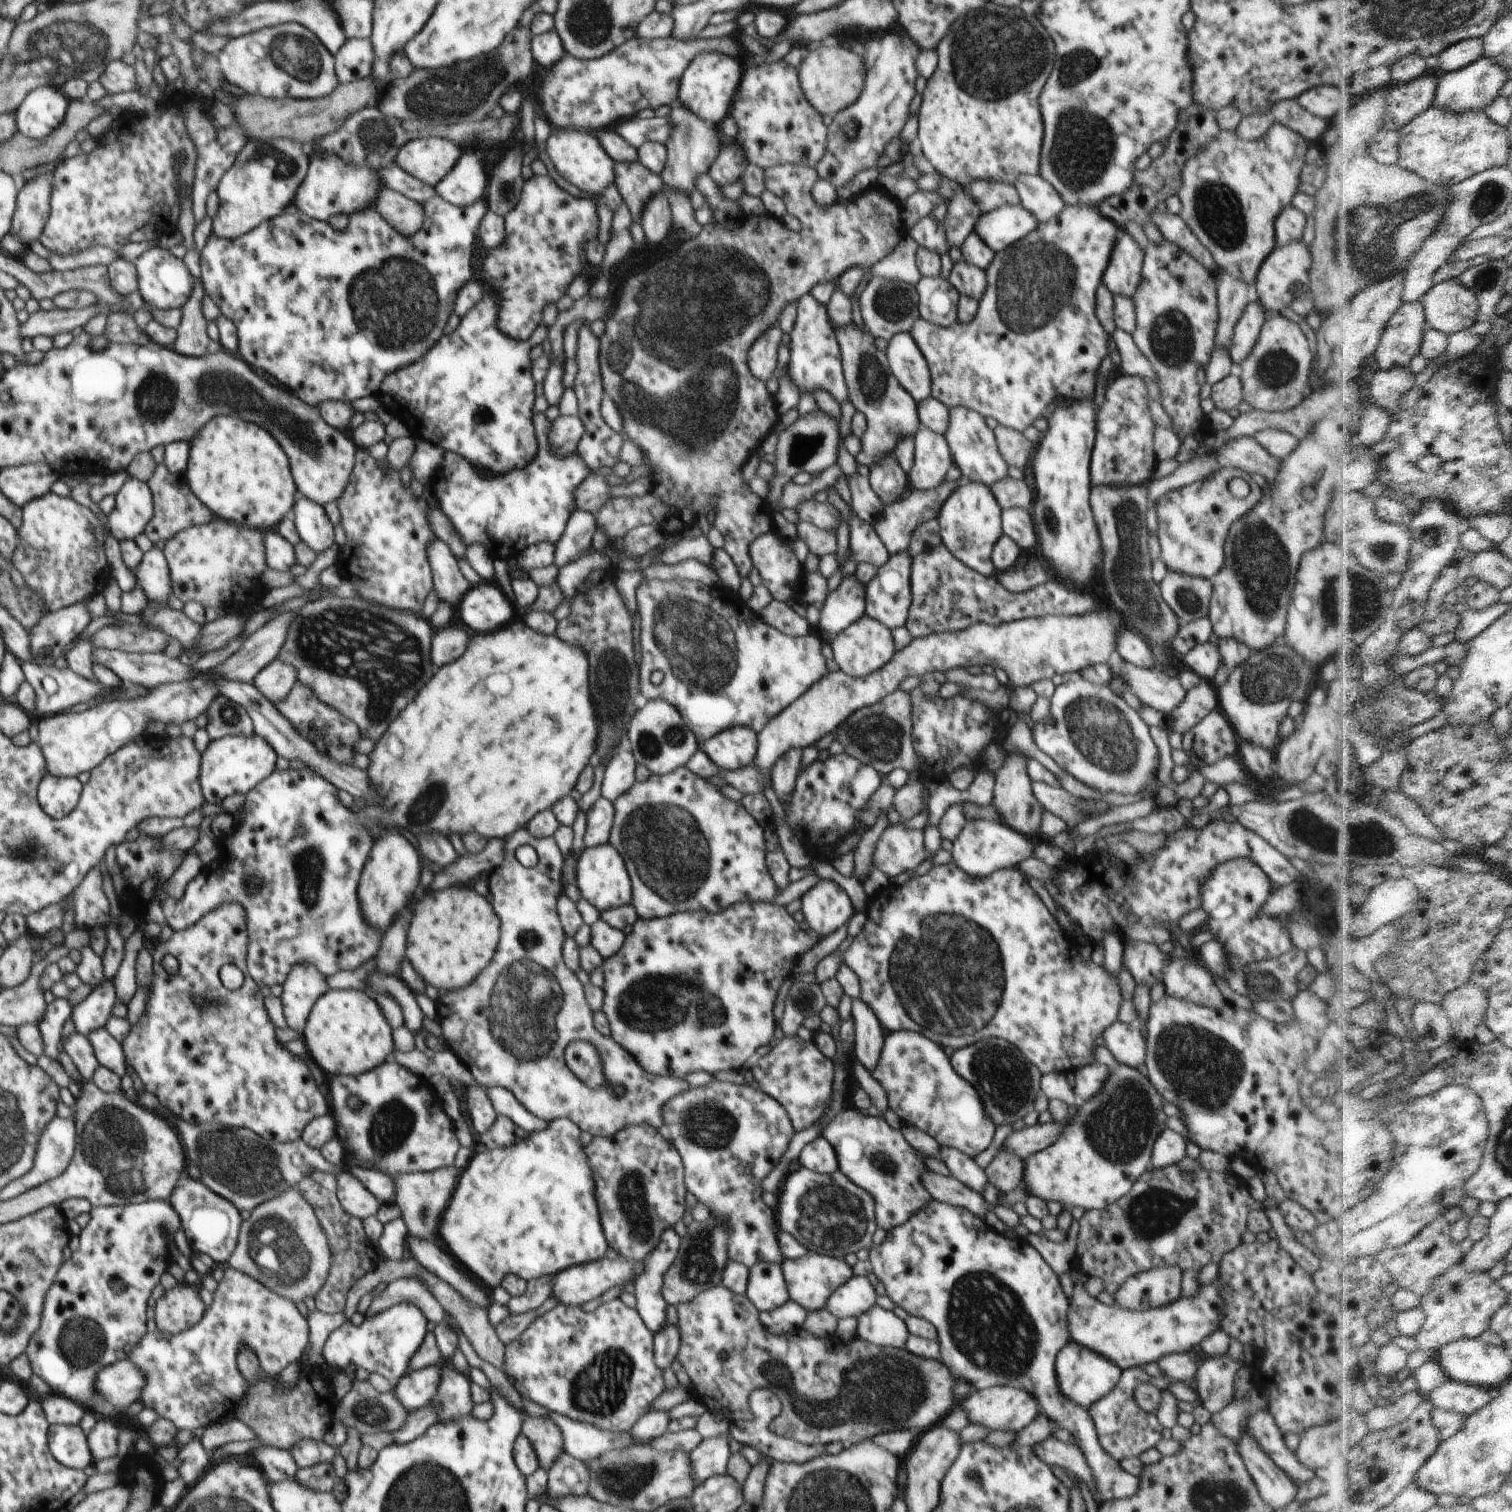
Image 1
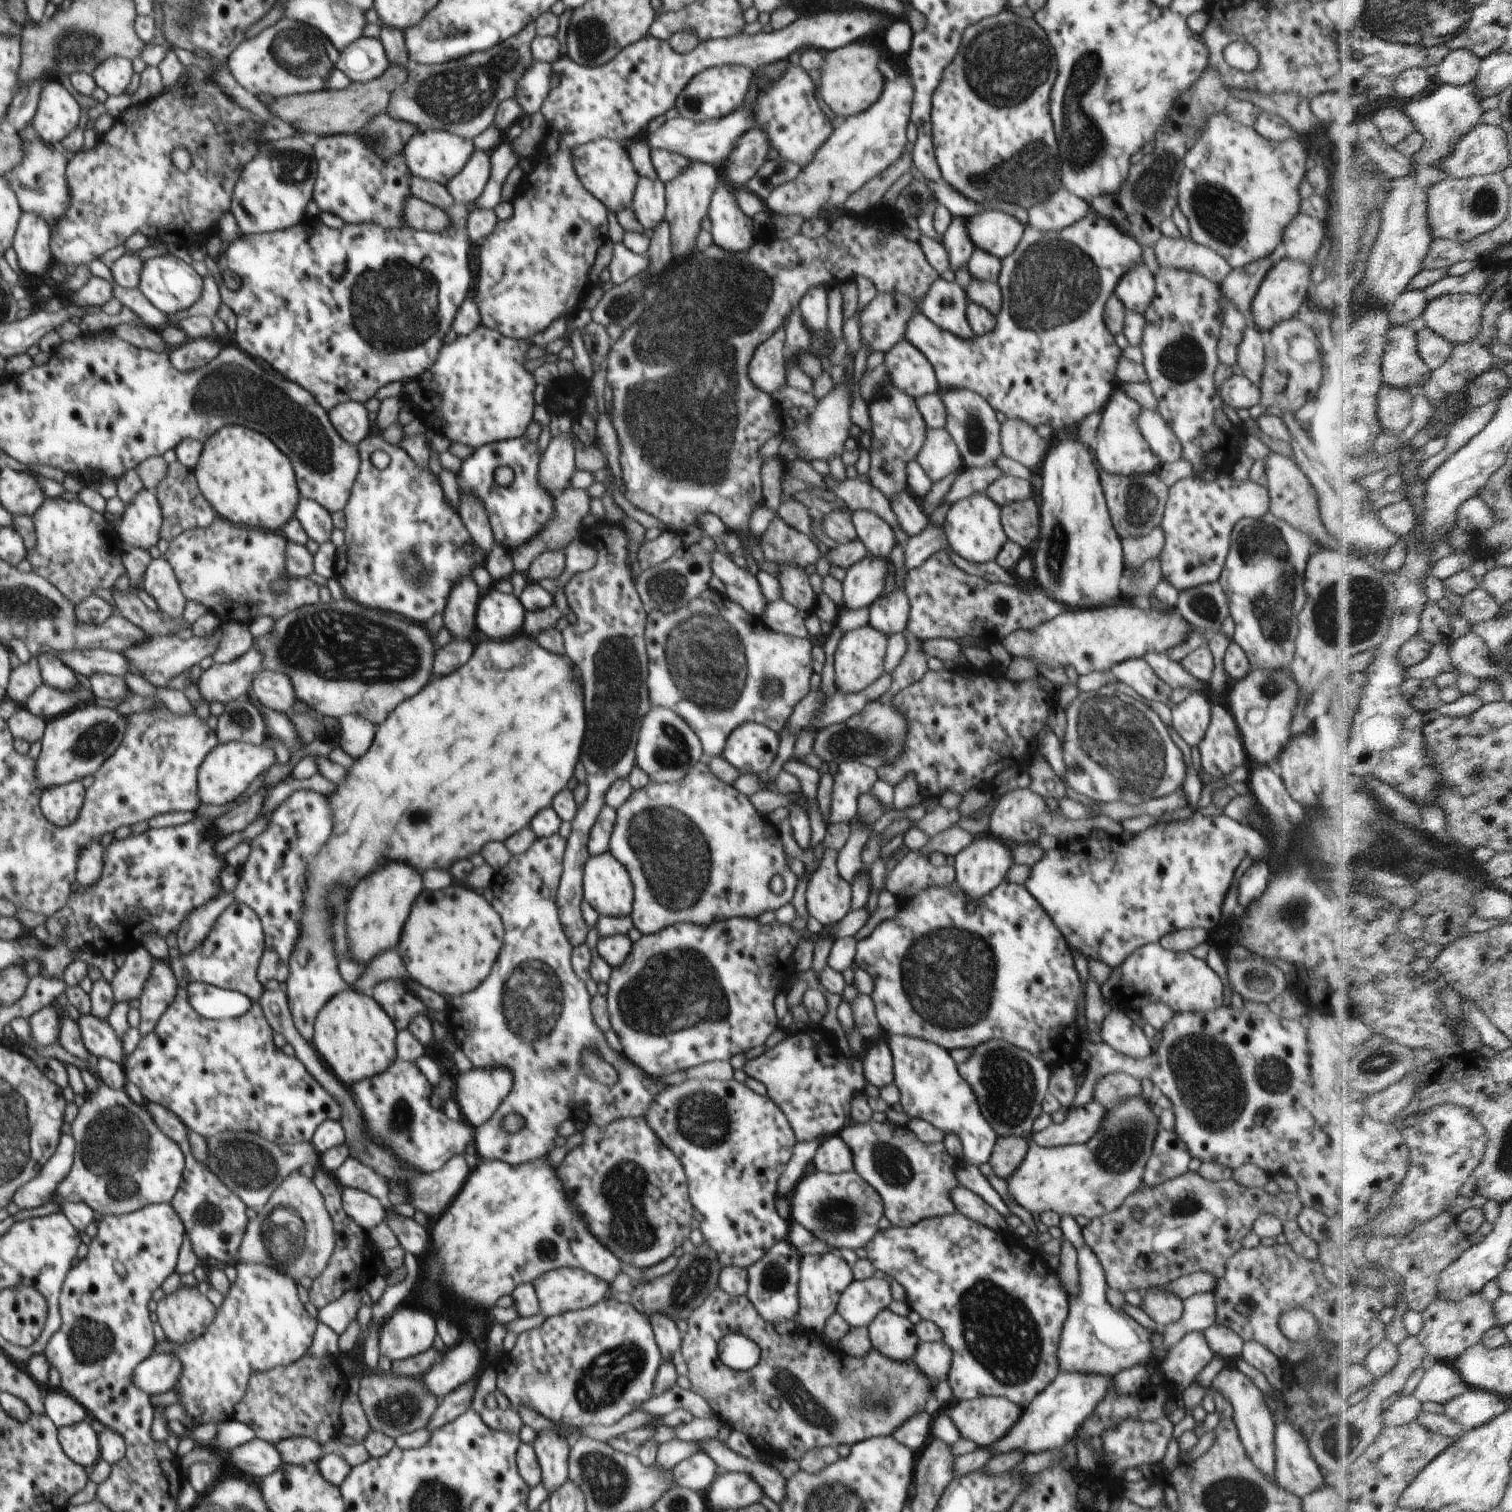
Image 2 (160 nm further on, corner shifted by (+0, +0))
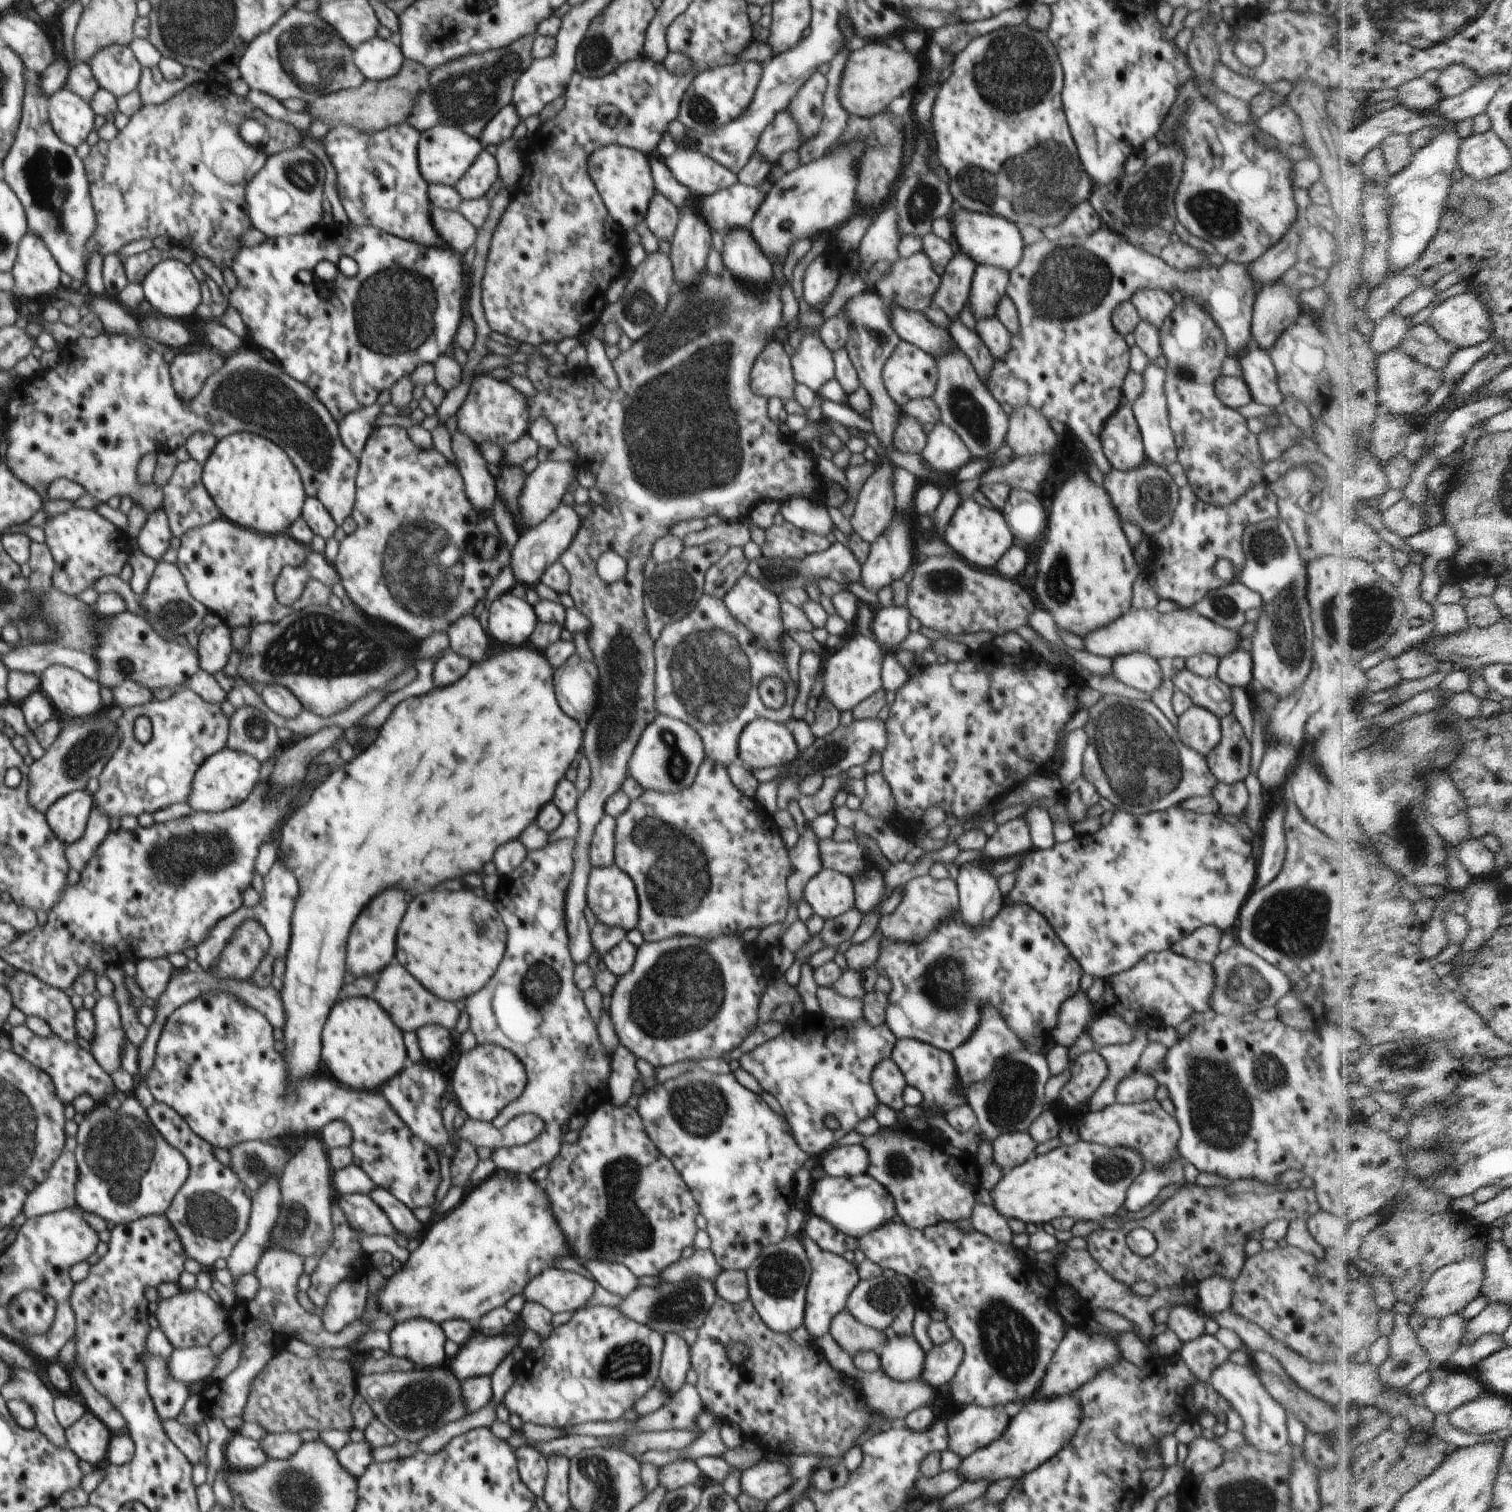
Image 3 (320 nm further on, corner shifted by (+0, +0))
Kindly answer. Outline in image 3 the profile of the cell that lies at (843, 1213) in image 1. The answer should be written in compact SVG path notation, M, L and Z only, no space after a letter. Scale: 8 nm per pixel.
M864 1173L854 1178L829 1177L824 1176L819 1181L812 1181L811 1198L808 1204L810 1214L814 1214L827 1220L837 1231L842 1231L848 1236L860 1240L861 1236L871 1233L878 1227L890 1223L894 1215L897 1214L894 1199L891 1194L876 1179Z

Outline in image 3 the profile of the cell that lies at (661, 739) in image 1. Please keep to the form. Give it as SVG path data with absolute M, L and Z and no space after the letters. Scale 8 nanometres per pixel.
M657 713L642 731L637 747L629 760L628 776L645 791L675 793L688 788L706 758L701 736L684 721Z

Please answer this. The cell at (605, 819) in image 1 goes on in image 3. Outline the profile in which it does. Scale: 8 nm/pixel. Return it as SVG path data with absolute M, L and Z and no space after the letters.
M604 815L594 829L588 856L592 867L609 867L615 864L615 819Z

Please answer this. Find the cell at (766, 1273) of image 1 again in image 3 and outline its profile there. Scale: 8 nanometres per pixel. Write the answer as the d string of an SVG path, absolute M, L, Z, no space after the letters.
M784 1237L776 1244L765 1246L758 1258L747 1268L749 1299L760 1318L777 1333L790 1334L802 1326L805 1317L807 1286L812 1267L807 1252L797 1237Z

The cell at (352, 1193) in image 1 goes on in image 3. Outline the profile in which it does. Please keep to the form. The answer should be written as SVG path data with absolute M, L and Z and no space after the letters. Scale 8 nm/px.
M348 1193L337 1202L349 1225L360 1236L392 1236L398 1234L388 1215L367 1195Z

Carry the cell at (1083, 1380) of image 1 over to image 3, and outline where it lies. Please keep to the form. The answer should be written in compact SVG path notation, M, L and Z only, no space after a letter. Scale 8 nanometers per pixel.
M1072 1395L1030 1402L1013 1410L1008 1426L999 1439L988 1446L976 1449L969 1457L961 1460L957 1467L960 1477L972 1482L987 1480L990 1484L1000 1479L1017 1481L1044 1464L1070 1442L1079 1425L1080 1403Z

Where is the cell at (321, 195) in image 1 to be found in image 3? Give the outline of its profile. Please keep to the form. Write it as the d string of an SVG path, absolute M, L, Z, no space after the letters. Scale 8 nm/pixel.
M410 123L381 131L364 132L356 127L334 127L320 141L337 172L337 191L354 228L373 226L423 247L448 249L431 219L429 183L419 169L418 143L421 133Z

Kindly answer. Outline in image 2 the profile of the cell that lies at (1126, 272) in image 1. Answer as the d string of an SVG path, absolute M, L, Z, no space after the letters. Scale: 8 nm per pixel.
M1139 265L1120 279L1114 294L1128 311L1144 315L1157 294L1155 276L1146 265Z

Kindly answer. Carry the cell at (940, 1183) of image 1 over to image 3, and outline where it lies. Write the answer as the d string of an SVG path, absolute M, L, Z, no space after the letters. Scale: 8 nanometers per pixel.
M975 1203L971 1218L973 1227L996 1242L1012 1245L1013 1232L1004 1218L993 1206Z

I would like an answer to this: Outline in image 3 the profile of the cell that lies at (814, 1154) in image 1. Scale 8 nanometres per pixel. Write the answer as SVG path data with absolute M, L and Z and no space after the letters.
M846 1145L834 1148L822 1155L823 1169L829 1177L848 1177L867 1172L870 1166L869 1152L862 1145Z

